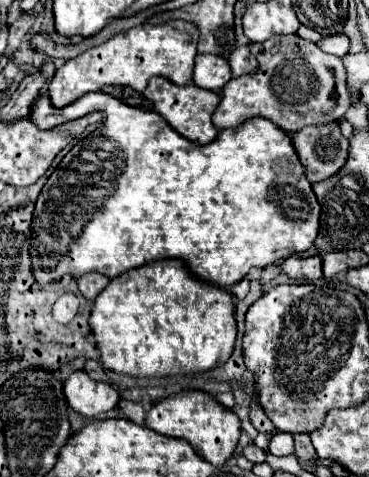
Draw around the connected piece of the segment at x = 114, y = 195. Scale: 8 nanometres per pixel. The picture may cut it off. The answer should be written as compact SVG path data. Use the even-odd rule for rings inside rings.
M99 92L99 94L85 94L83 98L79 98L79 102L73 102L71 106L65 106L63 110L53 110L53 106L49 104L49 98L45 94L39 94L39 98L31 106L29 120L33 124L37 124L37 128L41 126L41 130L49 130L49 128L55 128L59 124L83 118L83 116L87 116L91 112L103 112L105 114L105 136L99 130L95 130L87 138L79 140L75 144L75 148L71 148L71 152L61 160L61 164L49 176L49 182L43 186L43 190L41 190L41 194L37 198L37 206L35 206L35 212L33 212L33 222L31 222L31 248L29 248L29 254L31 254L33 278L35 278L35 282L39 286L45 286L49 282L57 282L63 276L79 278L79 276L89 274L89 272L101 272L107 278L115 278L115 276L119 276L119 274L123 274L123 272L127 272L131 268L145 266L145 264L149 264L153 260L175 258L175 260L183 260L183 264L187 264L189 272L193 276L197 276L199 280L203 280L207 284L213 284L213 286L219 286L219 288L231 288L233 284L241 282L249 274L251 268L265 268L265 266L271 266L273 262L277 262L281 258L299 254L299 252L311 248L313 240L317 238L319 204L317 204L317 198L313 194L311 182L303 174L303 166L301 166L293 146L291 146L291 136L283 134L283 130L275 128L273 122L267 122L265 118L253 118L251 122L239 126L239 130L223 130L223 132L217 134L217 138L211 144L199 146L199 144L189 142L183 136L179 136L155 112L131 108L131 106L123 104L121 100L117 100L117 98L109 96L109 94L103 94L103 92ZM107 138L119 142L121 150L119 150L119 146L111 146Z

